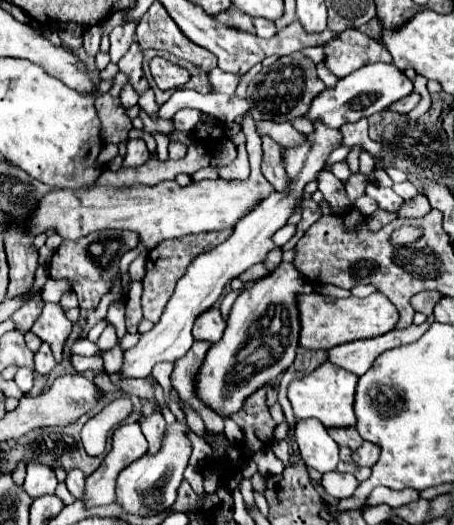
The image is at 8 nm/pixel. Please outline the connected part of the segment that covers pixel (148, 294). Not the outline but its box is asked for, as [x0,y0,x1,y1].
[143,231,229,323]

